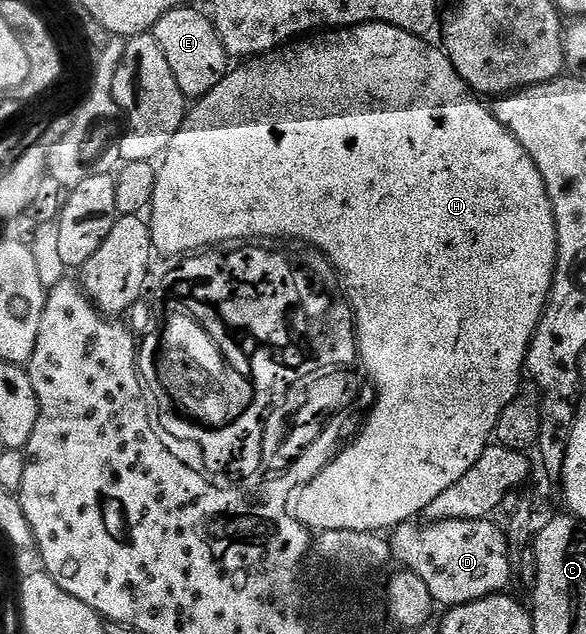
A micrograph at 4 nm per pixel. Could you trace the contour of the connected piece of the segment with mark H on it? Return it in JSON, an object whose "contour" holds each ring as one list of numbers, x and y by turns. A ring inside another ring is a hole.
{"contour":[[375,21,365,25,350,25,341,30,340,35,308,35,303,39,293,40,281,48,274,49,262,57,245,60,243,63,237,64,240,65,237,69,235,66,228,72,222,79,222,83,218,83,218,87,214,87,214,91,210,91,206,96,199,98,193,104,196,105,193,109,191,106,190,112,185,116,183,127,178,131,178,135,174,135,167,153,164,154,158,165,154,199,150,206,152,243,157,250,173,249,176,253,188,255,193,251,207,250,209,247,224,247,229,243,248,243,251,242,248,241,251,237,297,237,300,241,309,241,310,244,308,245,313,250,320,250,330,260,336,273,342,278,343,284,345,281,348,284,349,291,352,292,350,306,355,313,358,357,364,360,364,369,369,373,367,376,376,387,376,404,367,414,355,440,345,444,323,471,316,478,304,483,299,492,295,494,294,516,309,531,315,531,317,534,342,531,343,533,380,535,385,531,391,531,397,525,404,525,407,521,419,518,424,509,430,507,430,503,434,503,434,499,438,499,438,495,442,495,442,491,450,491,450,487,454,487,454,483,458,483,458,479,462,479,462,475,466,475,466,471,470,471,470,467,474,467,474,463,478,463,478,459,488,450,489,444,493,440,500,416,521,391,522,382,526,377,528,348,532,342,532,337,536,334,540,317,544,314,544,310,548,308,548,297,552,293,552,280,556,278,556,256,558,255,556,220,554,219,548,188,534,163,534,159,528,154,526,147,522,147,522,143,518,143,518,139,514,139,514,135,509,129,502,123,498,123,495,112,489,106,487,109,483,105,485,102,469,89,465,81,458,75,456,68,450,63,450,59,443,48,436,46,435,49,434,46,427,45,426,42,427,40,424,37,415,37,414,34,402,31,398,27]]}

